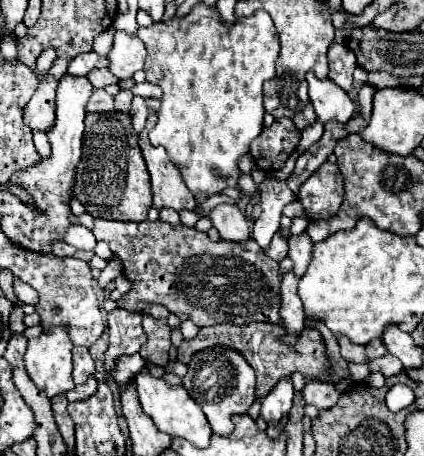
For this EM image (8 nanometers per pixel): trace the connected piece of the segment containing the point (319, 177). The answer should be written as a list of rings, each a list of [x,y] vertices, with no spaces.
[[[324,162],[310,178],[302,184],[298,200],[306,208],[310,220],[328,220],[334,216],[344,198],[342,174],[336,164]]]

